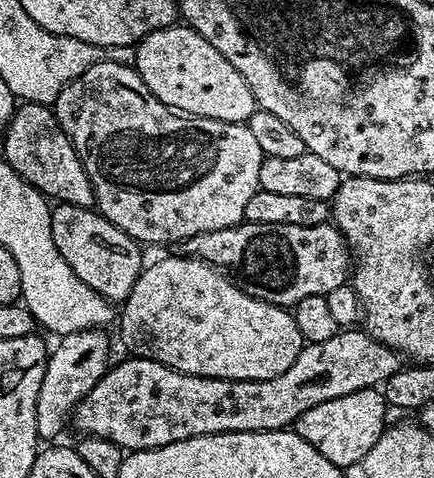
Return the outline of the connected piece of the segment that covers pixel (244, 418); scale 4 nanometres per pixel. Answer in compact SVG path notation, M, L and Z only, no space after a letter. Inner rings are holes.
M344 329L337 333L334 337L330 337L330 341L318 341L317 343L307 344L296 352L296 360L289 363L285 371L273 374L271 379L207 379L206 377L198 377L187 371L176 371L169 367L166 363L159 363L150 357L127 357L120 364L109 366L108 372L98 381L98 385L94 385L92 389L74 408L70 415L70 423L80 430L81 436L97 435L98 437L106 437L106 441L114 441L114 445L118 445L125 452L145 451L146 449L154 449L162 445L170 445L174 441L182 441L183 439L193 439L196 435L221 435L227 431L282 431L289 425L295 424L296 418L299 417L306 409L310 409L314 405L322 405L322 401L334 401L334 397L346 397L355 391L361 391L367 387L376 387L383 385L390 376L398 373L402 366L401 356L391 351L386 345L382 345L375 339L373 335L368 334L363 329Z

